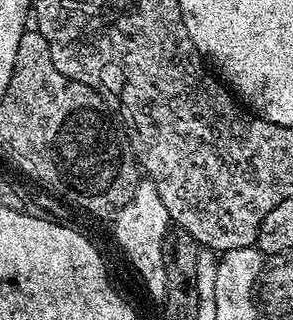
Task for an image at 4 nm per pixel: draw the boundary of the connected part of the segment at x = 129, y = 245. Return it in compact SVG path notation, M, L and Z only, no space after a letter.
M150 180L140 181L135 194L114 215L115 242L123 249L125 257L131 261L133 269L139 273L141 281L147 285L147 290L153 297L162 299L167 293L165 284L165 264L163 263L163 241L167 239L167 232L172 225L169 212L165 212L165 204L161 204L161 196Z

